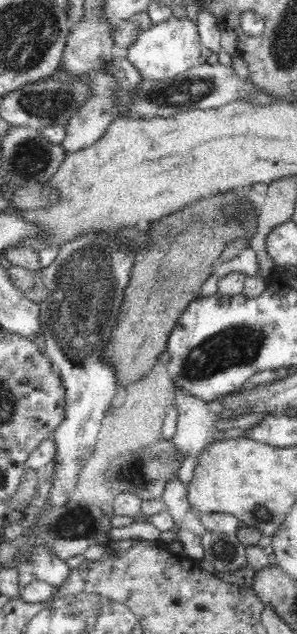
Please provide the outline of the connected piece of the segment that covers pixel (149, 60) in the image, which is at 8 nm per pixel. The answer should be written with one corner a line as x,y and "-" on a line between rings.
174,16
169,20
159,22
140,33
136,43
128,48
127,59
144,81
175,79
195,65
202,63
200,37
196,26
195,20
178,19

